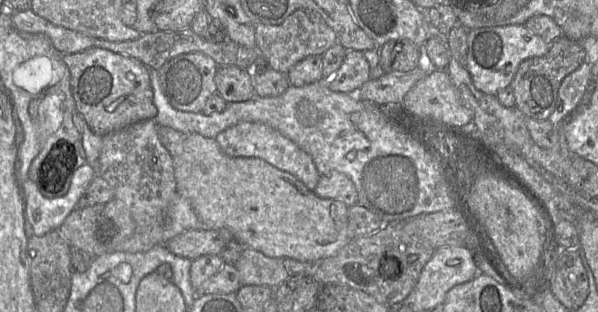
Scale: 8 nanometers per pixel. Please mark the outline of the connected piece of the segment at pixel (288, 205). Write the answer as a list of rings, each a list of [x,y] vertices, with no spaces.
[[[186,135],[180,152],[172,156],[176,192],[186,198],[198,219],[211,230],[227,232],[232,239],[271,258],[311,262],[330,257],[352,239],[348,233],[348,207],[337,200],[318,197],[292,174],[253,157],[230,157],[213,138]]]

